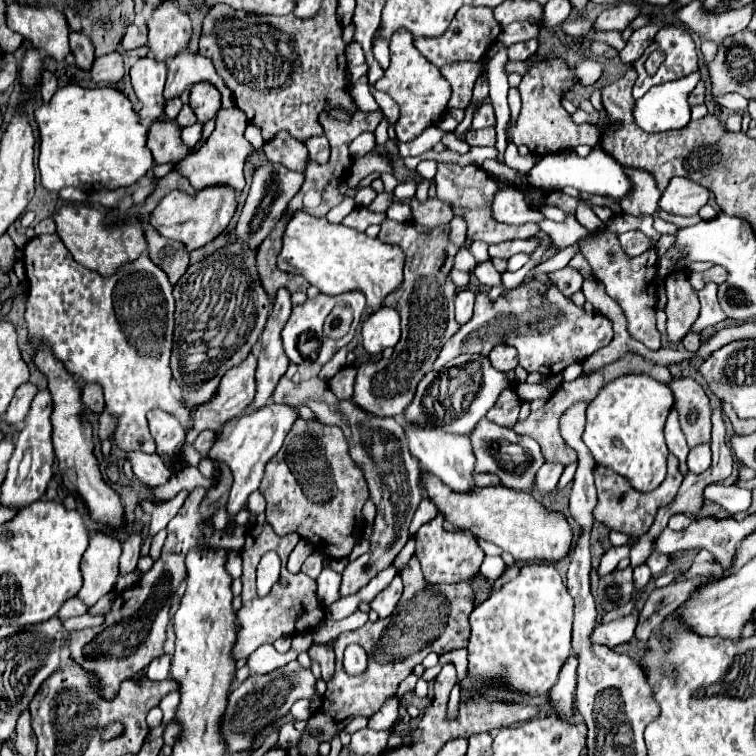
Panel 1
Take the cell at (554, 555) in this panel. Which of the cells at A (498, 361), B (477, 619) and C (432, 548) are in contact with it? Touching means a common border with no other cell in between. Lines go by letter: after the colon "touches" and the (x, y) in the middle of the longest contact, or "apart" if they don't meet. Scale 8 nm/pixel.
A: apart
B: touches (538, 560)
C: touches (468, 531)

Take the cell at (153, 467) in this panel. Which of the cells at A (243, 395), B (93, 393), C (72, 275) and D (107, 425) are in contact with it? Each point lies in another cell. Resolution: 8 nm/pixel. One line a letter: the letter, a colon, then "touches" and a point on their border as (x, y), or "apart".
A: apart
B: apart
C: touches (141, 451)
D: apart

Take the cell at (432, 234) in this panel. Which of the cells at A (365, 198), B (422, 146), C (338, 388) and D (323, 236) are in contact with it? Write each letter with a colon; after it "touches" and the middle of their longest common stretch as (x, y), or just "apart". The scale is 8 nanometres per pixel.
A: apart
B: apart
C: touches (354, 383)
D: touches (403, 265)

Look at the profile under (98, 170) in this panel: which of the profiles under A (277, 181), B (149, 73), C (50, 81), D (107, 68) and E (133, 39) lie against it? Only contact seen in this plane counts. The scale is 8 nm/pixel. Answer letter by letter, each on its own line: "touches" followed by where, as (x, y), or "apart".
A: apart
B: touches (141, 121)
C: touches (52, 96)
D: touches (105, 85)
E: apart

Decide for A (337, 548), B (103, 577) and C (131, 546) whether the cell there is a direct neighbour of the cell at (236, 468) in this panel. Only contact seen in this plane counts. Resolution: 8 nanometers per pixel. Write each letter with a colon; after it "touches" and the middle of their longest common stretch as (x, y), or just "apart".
A: touches (276, 453)
B: apart
C: apart

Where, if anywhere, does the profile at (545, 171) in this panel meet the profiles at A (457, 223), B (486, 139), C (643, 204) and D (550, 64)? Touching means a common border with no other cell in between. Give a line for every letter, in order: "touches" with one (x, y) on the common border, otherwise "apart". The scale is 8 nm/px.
A: apart
B: apart
C: touches (631, 182)
D: touches (558, 152)

